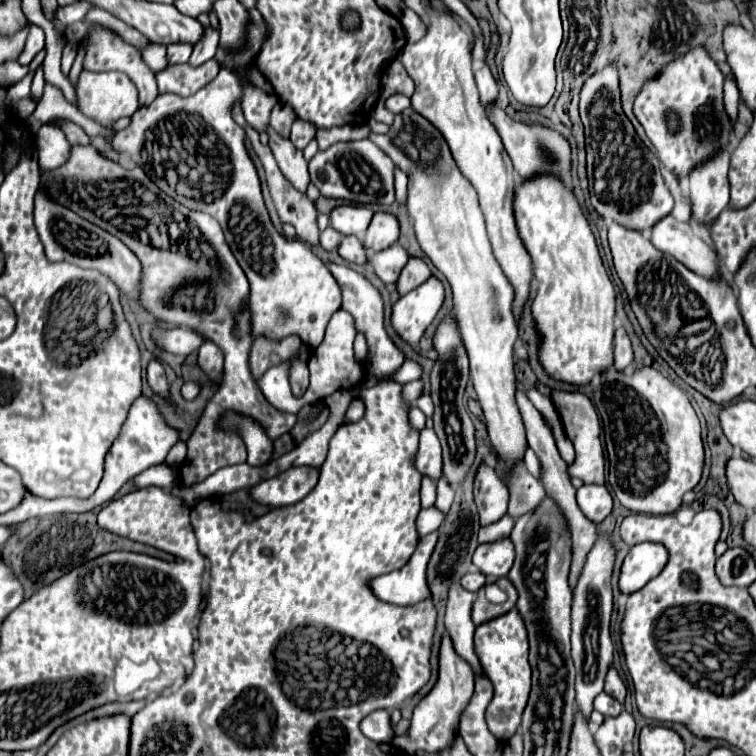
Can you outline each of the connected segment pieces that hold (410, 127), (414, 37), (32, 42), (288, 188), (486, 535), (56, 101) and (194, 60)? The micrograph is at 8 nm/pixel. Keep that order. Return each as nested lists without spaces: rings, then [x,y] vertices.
[[[414,108],[396,114],[386,134],[370,134],[392,162],[408,174],[408,216],[414,222],[420,248],[428,252],[432,264],[448,278],[454,292],[454,314],[470,358],[470,378],[484,410],[488,440],[496,452],[496,472],[502,482],[510,480],[510,470],[524,460],[528,450],[526,428],[516,404],[516,372],[512,346],[518,338],[518,324],[512,312],[514,290],[496,262],[484,228],[484,214],[474,186],[458,170],[450,148],[440,132]]]
[[[404,10],[404,16],[402,16],[402,24],[406,28],[406,36],[408,36],[408,42],[418,42],[422,38],[422,34],[426,32],[426,26],[422,24],[422,20],[418,18],[416,12],[412,10]]]
[[[30,24],[30,34],[26,38],[26,44],[24,44],[22,54],[18,56],[18,62],[24,64],[24,66],[28,66],[42,48],[44,48],[44,32],[42,32],[40,26]]]
[[[246,126],[244,130],[246,130],[246,136],[250,138],[254,152],[258,154],[258,158],[260,158],[264,170],[266,170],[266,180],[268,180],[268,186],[270,186],[270,194],[272,194],[272,198],[274,198],[274,204],[276,204],[276,210],[278,210],[282,222],[292,224],[292,226],[296,228],[298,236],[300,236],[306,244],[310,244],[310,246],[320,246],[320,238],[318,238],[318,236],[320,236],[320,230],[318,230],[318,224],[316,224],[316,218],[318,218],[316,204],[314,204],[306,194],[302,194],[300,190],[296,190],[296,188],[284,178],[284,174],[280,172],[280,168],[278,168],[278,164],[276,164],[276,160],[274,160],[274,156],[272,156],[270,146],[264,146],[264,144],[258,140],[258,132],[256,132],[254,128],[250,128],[250,126]]]
[[[506,514],[496,524],[488,524],[488,528],[482,528],[480,534],[478,534],[478,542],[480,544],[490,544],[490,542],[496,542],[496,540],[508,538],[512,526],[514,526],[514,518],[510,518]]]
[[[46,84],[44,94],[33,114],[26,120],[26,125],[32,133],[36,134],[42,124],[48,124],[54,118],[68,118],[70,122],[76,122],[78,126],[84,128],[84,132],[90,138],[96,138],[96,136],[108,138],[114,134],[112,128],[98,126],[92,122],[92,118],[86,118],[84,114],[76,112],[76,108],[70,102],[66,102],[66,98],[62,96],[62,92],[56,86]]]
[[[206,28],[206,34],[204,34],[204,40],[200,40],[196,46],[194,46],[194,52],[190,56],[190,66],[200,66],[208,60],[214,58],[216,54],[216,48],[218,48],[218,32],[214,28]]]

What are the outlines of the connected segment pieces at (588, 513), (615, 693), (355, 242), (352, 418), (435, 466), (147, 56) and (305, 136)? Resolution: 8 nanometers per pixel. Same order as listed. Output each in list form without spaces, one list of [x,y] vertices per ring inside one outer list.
[[[584,484],[576,490],[576,500],[582,514],[594,524],[600,524],[612,512],[612,496],[606,486]]]
[[[610,668],[608,676],[606,676],[606,686],[604,686],[604,692],[614,697],[621,704],[624,704],[627,695],[627,687],[625,682],[622,682],[622,678],[618,676],[618,672],[616,672],[614,668]]]
[[[346,236],[342,238],[340,246],[338,246],[338,254],[346,260],[346,262],[354,262],[354,264],[366,264],[368,256],[366,256],[366,248],[364,244],[356,238],[356,236]]]
[[[354,398],[354,400],[350,402],[348,412],[346,412],[346,422],[356,422],[356,420],[360,420],[362,416],[364,416],[364,402],[362,402],[362,398]]]
[[[424,428],[420,432],[419,447],[415,456],[414,466],[422,476],[432,480],[440,480],[442,476],[442,450],[434,430]]]
[[[150,44],[146,50],[142,50],[142,58],[144,58],[144,62],[146,62],[154,72],[162,72],[164,68],[168,68],[166,46]]]
[[[300,118],[292,124],[290,140],[294,142],[294,146],[296,146],[298,150],[304,150],[314,138],[316,138],[316,126],[314,126],[314,124],[310,124],[310,122],[306,122],[306,120],[300,120]]]

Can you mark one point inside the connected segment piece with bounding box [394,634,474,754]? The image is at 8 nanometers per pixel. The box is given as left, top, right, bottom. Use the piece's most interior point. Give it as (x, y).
(433, 727)

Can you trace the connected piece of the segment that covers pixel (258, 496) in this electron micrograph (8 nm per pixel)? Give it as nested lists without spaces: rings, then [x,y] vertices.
[[[296,466],[280,472],[276,478],[264,480],[252,490],[252,498],[268,506],[290,506],[300,502],[318,482],[318,470],[310,466]]]

